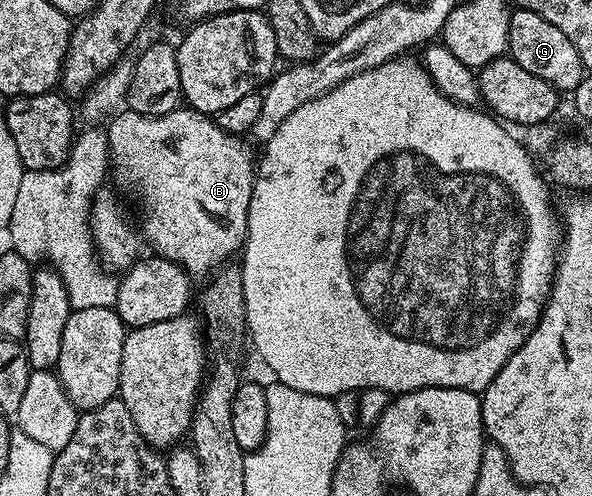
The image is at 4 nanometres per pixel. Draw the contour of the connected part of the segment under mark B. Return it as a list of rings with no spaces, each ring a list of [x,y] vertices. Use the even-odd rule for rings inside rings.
[[[181,107],[161,117],[120,111],[106,125],[110,169],[114,177],[116,173],[117,183],[125,185],[140,204],[139,228],[143,240],[145,237],[152,244],[151,252],[155,256],[177,261],[196,279],[207,278],[221,265],[231,262],[235,253],[237,256],[243,250],[244,240],[248,238],[252,184],[256,181],[254,157],[252,161],[247,143],[212,121],[215,120],[207,113]]]

